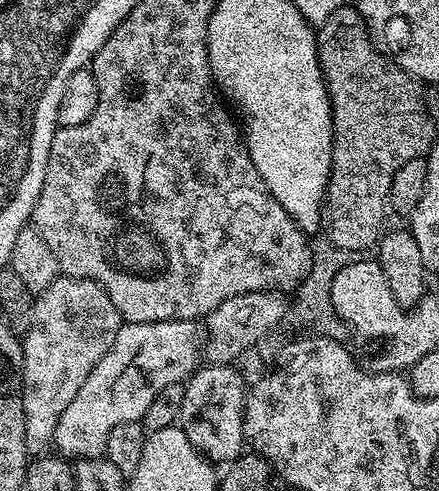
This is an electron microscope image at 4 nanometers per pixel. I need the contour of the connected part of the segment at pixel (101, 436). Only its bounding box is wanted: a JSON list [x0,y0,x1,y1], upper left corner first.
[54,321,201,459]

